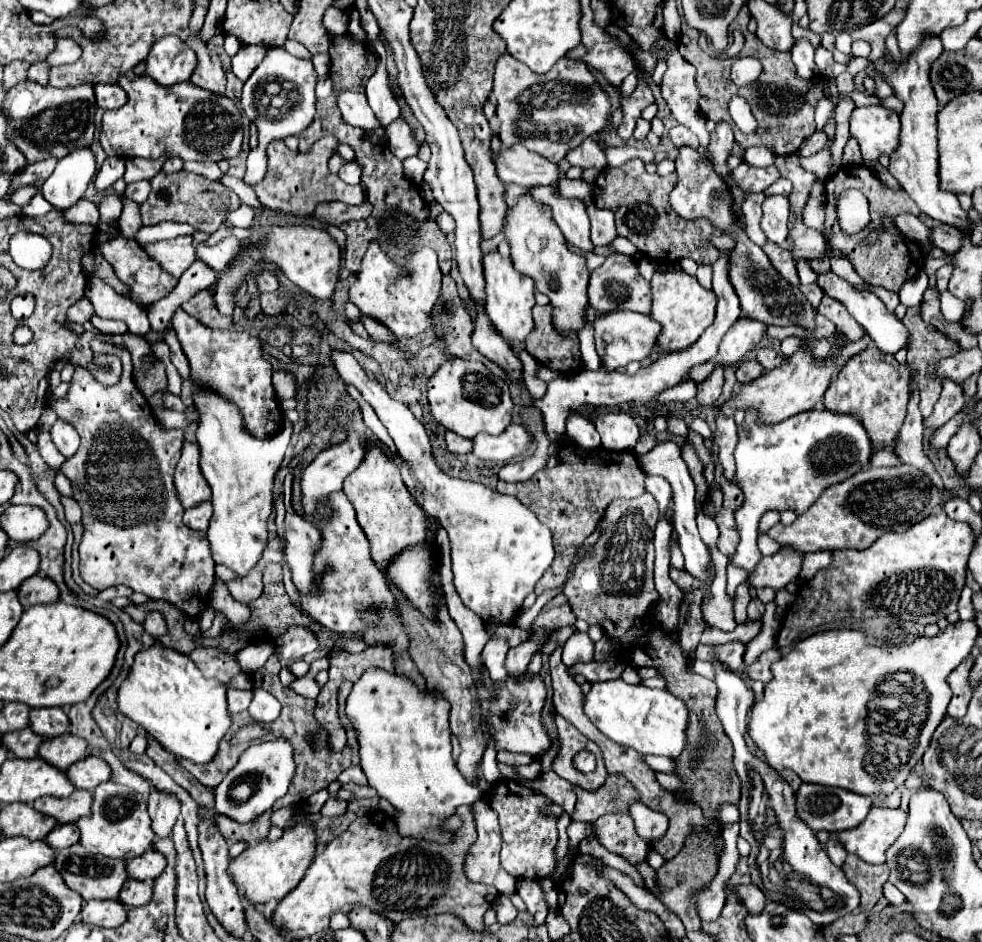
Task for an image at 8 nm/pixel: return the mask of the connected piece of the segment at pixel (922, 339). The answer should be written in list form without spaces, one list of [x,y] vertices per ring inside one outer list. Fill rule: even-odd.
[[[907,308],[907,314],[905,314],[905,320],[903,324],[909,328],[911,332],[911,346],[909,346],[909,352],[907,352],[907,364],[911,366],[913,370],[913,380],[917,382],[917,388],[921,392],[921,404],[919,404],[919,410],[923,416],[929,416],[933,412],[933,406],[935,402],[939,400],[939,394],[941,394],[941,380],[937,380],[937,376],[933,376],[933,366],[937,364],[937,360],[943,360],[945,356],[953,356],[957,354],[957,344],[953,344],[953,340],[945,340],[945,336],[941,336],[941,332],[937,330],[931,330],[923,320],[921,320],[921,314],[919,314],[919,308]]]

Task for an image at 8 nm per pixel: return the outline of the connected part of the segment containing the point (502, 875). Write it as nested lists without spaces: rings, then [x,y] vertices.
[[[475,802],[473,804],[477,814],[477,832],[479,838],[473,844],[473,850],[467,856],[465,862],[465,874],[469,874],[469,880],[483,882],[495,886],[501,894],[513,894],[517,888],[517,878],[507,874],[499,862],[499,850],[501,850],[501,828],[497,820],[497,812],[489,808],[487,802]]]

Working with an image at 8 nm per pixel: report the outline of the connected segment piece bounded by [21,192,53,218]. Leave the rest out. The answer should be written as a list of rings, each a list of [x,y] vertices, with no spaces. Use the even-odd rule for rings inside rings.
[[[37,192],[31,200],[29,200],[29,204],[27,206],[23,206],[23,216],[31,216],[31,218],[37,218],[37,216],[43,216],[43,214],[47,214],[49,210],[51,210],[53,206],[51,204],[47,204],[47,200]]]

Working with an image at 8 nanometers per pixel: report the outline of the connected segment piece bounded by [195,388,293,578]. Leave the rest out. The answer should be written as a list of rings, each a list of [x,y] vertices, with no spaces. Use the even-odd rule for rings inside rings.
[[[195,388],[195,408],[203,422],[197,430],[201,448],[201,470],[213,490],[213,518],[207,530],[215,564],[231,568],[237,578],[249,574],[263,556],[267,546],[267,518],[273,508],[273,478],[281,466],[283,454],[291,442],[293,424],[285,420],[278,435],[259,439],[243,430],[241,414],[215,392]],[[251,496],[251,510],[249,510]]]

